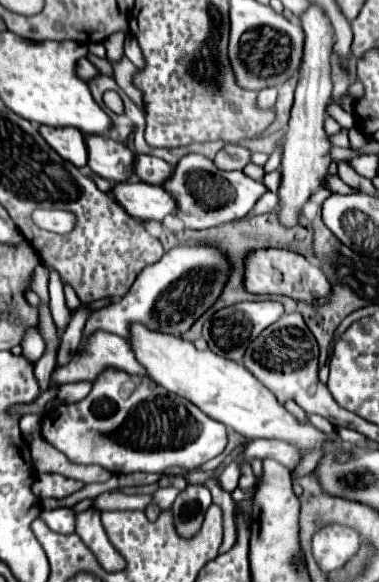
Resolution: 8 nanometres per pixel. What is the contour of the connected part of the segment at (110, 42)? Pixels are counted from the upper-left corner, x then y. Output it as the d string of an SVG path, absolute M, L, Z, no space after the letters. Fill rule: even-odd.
M116 33L116 35L110 35L110 37L104 41L104 47L106 47L106 51L108 51L108 59L110 59L110 61L118 61L118 59L124 55L124 49L122 49L124 37L126 37L126 33Z

